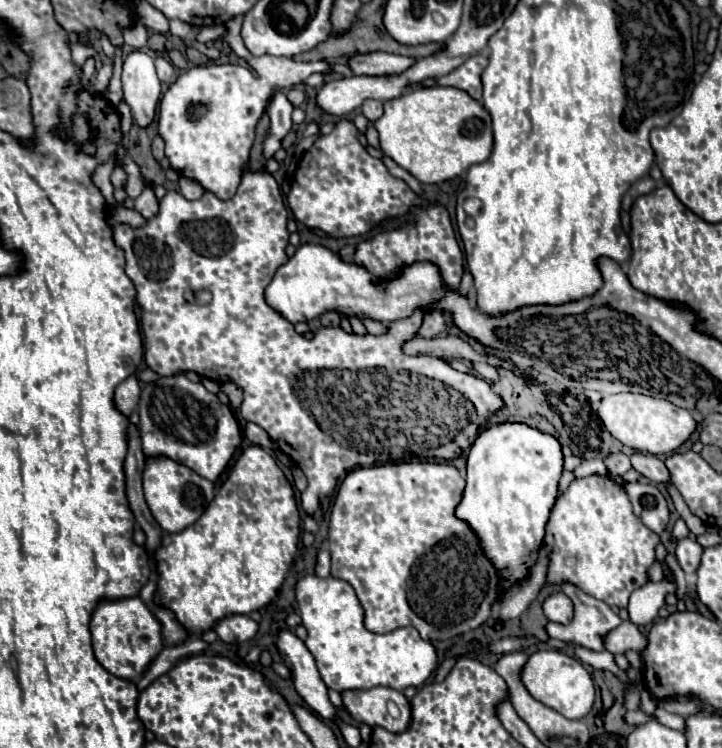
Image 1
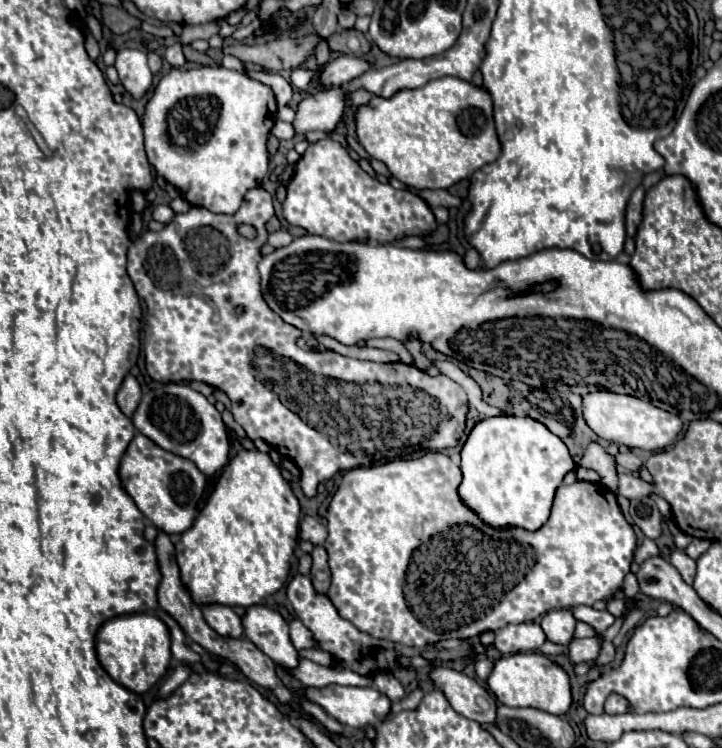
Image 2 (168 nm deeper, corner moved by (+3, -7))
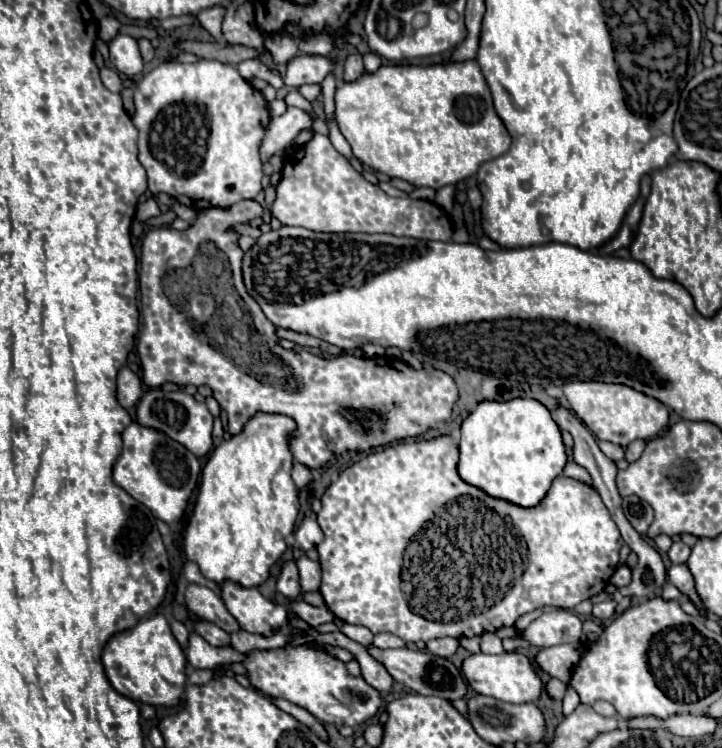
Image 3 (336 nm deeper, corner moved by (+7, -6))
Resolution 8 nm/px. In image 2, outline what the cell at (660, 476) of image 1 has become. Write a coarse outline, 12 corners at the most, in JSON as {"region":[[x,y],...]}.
{"region":[[632,451],[616,453],[616,463],[634,471],[642,467],[642,459]]}

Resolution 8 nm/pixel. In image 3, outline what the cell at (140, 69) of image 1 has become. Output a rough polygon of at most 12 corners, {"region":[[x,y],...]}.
{"region":[[118,34],[110,44],[110,60],[124,76],[144,68],[138,42]]}

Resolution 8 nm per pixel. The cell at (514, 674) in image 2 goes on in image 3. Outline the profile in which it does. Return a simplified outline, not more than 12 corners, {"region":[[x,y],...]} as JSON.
{"region":[[520,652],[472,654],[472,690],[512,704],[536,702],[540,670]]}

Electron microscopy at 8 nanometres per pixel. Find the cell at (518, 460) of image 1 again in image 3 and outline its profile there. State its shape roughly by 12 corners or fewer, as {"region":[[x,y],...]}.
{"region":[[538,400],[482,402],[462,422],[458,474],[538,506],[564,466]]}

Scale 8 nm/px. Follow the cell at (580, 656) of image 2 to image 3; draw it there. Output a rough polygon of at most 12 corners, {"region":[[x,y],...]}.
{"region":[[582,644],[544,648],[536,662],[552,678],[568,682]]}

